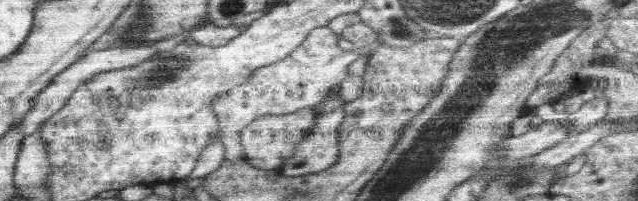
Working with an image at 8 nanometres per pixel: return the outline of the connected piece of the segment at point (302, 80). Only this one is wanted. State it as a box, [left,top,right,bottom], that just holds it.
[212,27,374,159]

